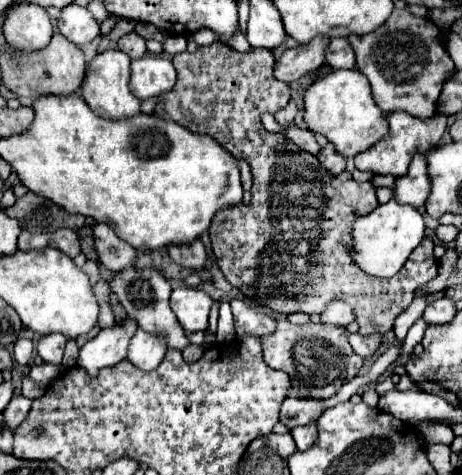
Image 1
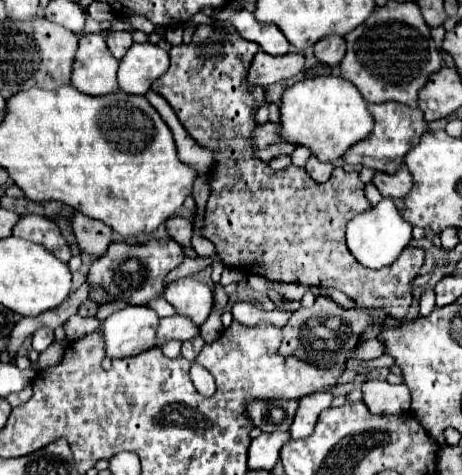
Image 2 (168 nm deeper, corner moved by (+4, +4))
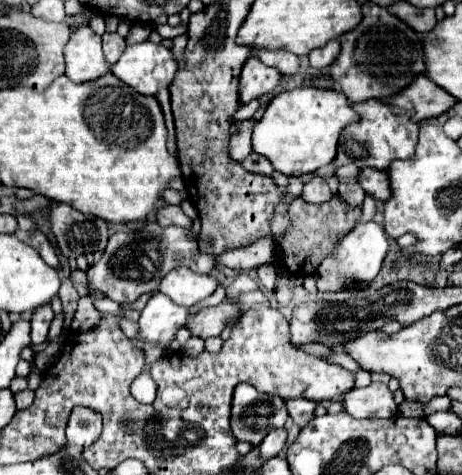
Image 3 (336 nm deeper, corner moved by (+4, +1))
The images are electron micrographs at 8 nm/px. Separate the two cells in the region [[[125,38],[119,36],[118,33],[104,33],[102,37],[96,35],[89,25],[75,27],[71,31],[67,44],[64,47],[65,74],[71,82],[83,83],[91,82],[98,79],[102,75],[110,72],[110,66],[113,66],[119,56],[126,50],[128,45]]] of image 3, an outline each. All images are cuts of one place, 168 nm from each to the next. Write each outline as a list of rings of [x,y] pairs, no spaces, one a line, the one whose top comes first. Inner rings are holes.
[[[88,24],[75,27],[71,31],[64,47],[64,60],[66,66],[64,75],[67,75],[71,82],[74,83],[91,82],[91,80],[98,79],[110,72],[110,66],[106,63],[102,50],[102,37],[96,35]]]
[[[104,33],[102,50],[109,66],[113,66],[119,60],[119,56],[126,50],[128,45],[125,42],[125,38],[119,36],[118,33]]]

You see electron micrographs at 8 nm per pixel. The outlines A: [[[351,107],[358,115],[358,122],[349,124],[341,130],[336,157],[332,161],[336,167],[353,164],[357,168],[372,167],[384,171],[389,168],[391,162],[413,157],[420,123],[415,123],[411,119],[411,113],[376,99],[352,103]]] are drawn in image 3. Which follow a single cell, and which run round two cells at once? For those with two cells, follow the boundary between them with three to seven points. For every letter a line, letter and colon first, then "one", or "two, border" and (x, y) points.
A: one

